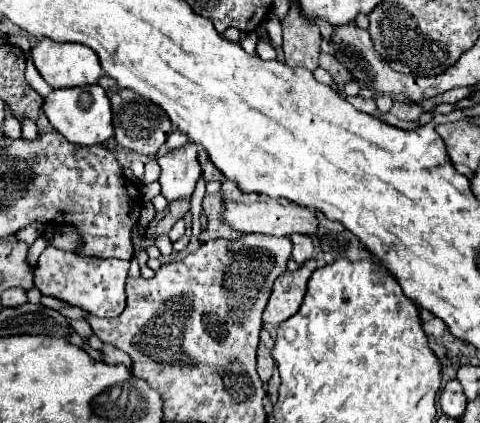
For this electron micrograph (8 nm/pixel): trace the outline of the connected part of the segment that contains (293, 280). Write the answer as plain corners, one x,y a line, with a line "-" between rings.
310,259
296,273
286,271
274,281
272,295
262,313
264,323
280,325
298,313
302,305
302,297
306,295
306,283
314,269
316,269
316,261

